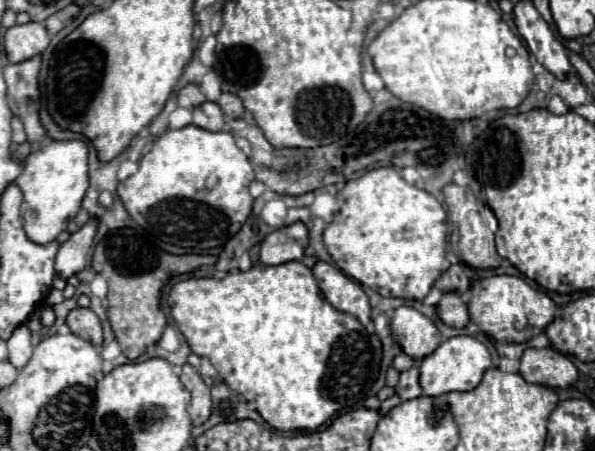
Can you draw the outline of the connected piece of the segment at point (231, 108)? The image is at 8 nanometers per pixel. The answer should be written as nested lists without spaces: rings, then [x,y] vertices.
[[[222,93],[216,103],[218,103],[220,109],[226,113],[228,119],[238,119],[238,117],[244,115],[244,105],[242,105],[240,97],[234,95],[234,93]]]

